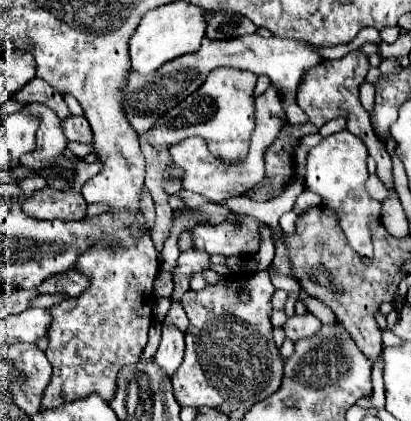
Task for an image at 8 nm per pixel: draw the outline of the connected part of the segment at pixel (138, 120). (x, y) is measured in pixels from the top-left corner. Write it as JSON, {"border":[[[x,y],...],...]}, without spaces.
{"border":[[[257,33],[235,37],[229,41],[211,41],[205,37],[199,51],[181,55],[181,57],[161,65],[161,69],[149,73],[145,77],[131,71],[129,85],[125,85],[123,109],[125,109],[129,125],[133,125],[133,129],[139,135],[147,133],[153,127],[153,121],[157,121],[157,117],[163,117],[173,105],[183,101],[187,95],[195,93],[203,85],[209,71],[213,71],[217,67],[235,67],[235,69],[245,69],[245,71],[251,69],[257,75],[261,75],[261,73],[269,75],[269,79],[277,85],[283,95],[283,107],[289,123],[307,123],[309,119],[297,107],[295,97],[304,72],[319,63],[321,63],[321,57],[311,49],[311,45],[305,41],[297,41],[297,39],[261,37]]]}

